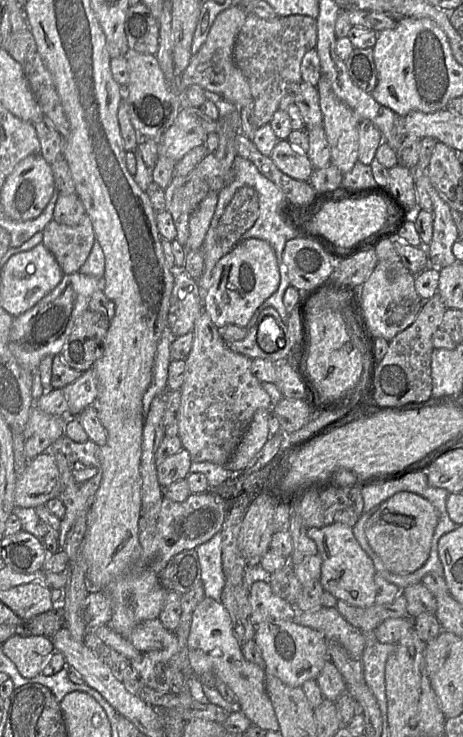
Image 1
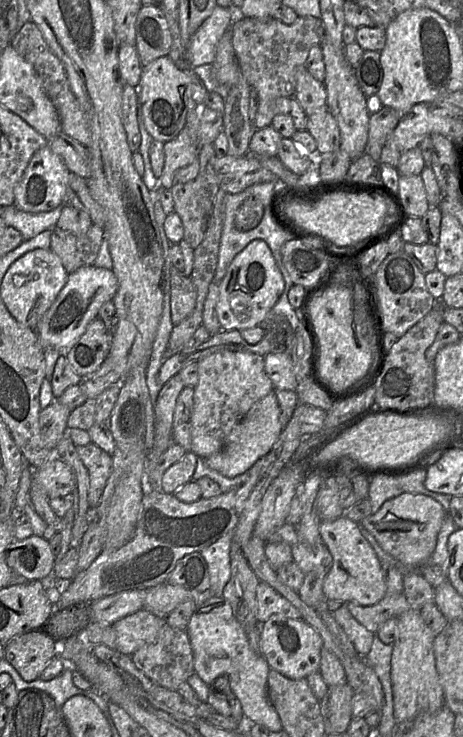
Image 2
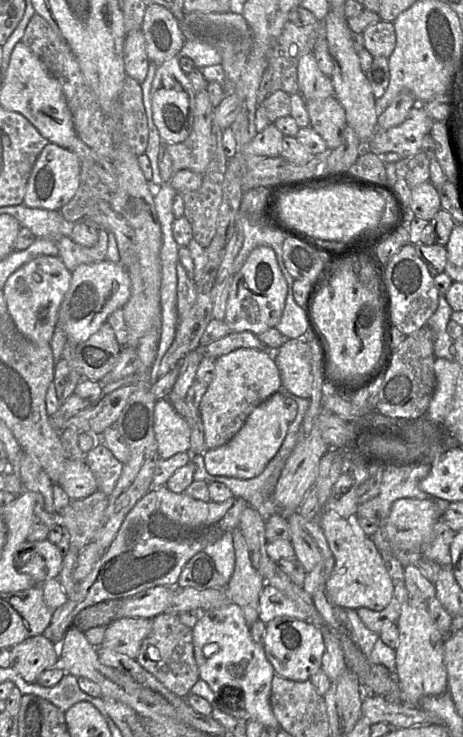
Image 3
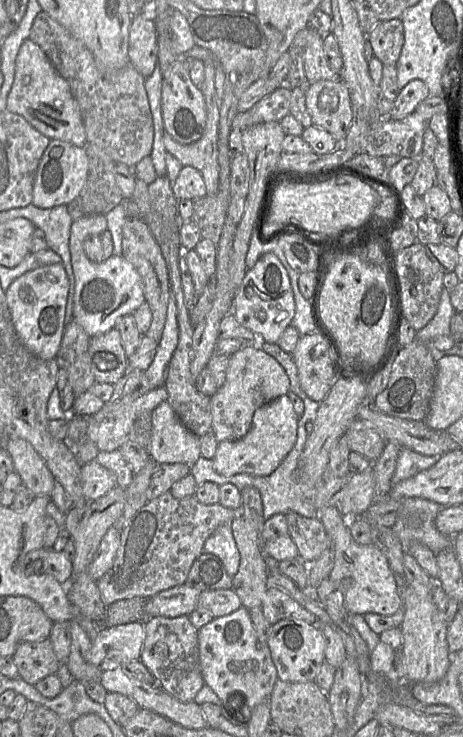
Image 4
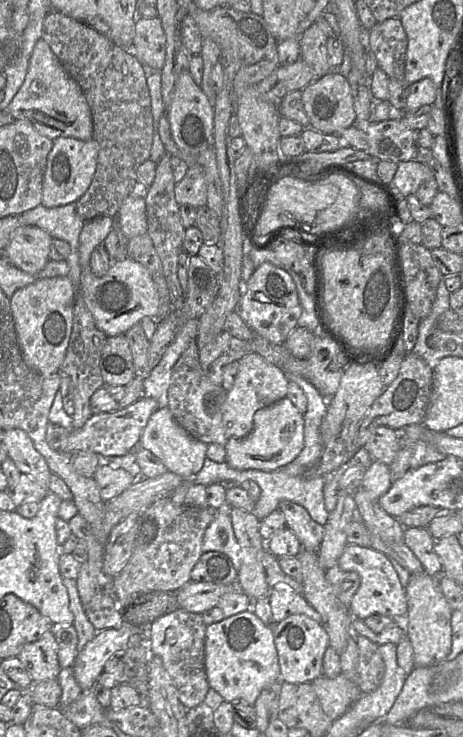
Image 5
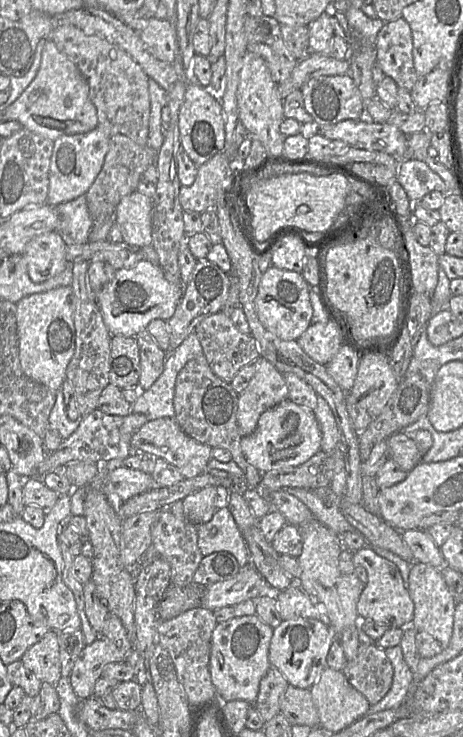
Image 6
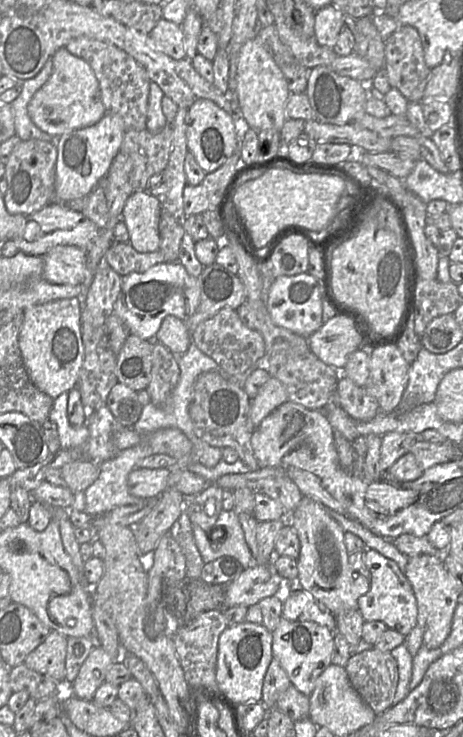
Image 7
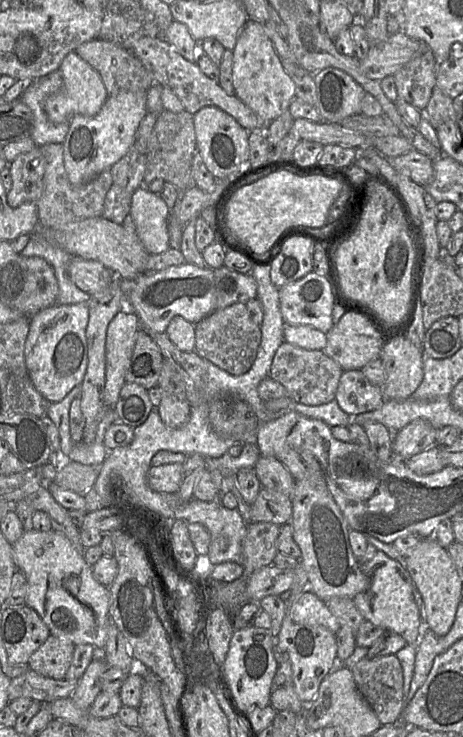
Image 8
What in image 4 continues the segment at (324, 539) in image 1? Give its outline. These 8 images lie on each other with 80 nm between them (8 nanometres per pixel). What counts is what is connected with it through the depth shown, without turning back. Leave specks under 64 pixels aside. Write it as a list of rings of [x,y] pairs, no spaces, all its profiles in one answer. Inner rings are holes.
[[[331,505],[323,507],[319,510],[319,519],[335,552],[334,566],[328,578],[336,585],[347,578],[353,582],[344,593],[344,603],[349,612],[360,615],[375,613],[388,616],[401,609],[403,600],[399,595],[399,587],[383,553],[372,543],[358,544],[351,535],[349,520],[341,515],[336,507]]]

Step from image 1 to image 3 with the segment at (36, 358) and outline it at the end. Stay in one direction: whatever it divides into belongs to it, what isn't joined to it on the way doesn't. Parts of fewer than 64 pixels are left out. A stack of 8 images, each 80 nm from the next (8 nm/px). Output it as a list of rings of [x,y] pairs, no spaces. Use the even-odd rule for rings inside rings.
[[[104,260],[79,265],[71,272],[71,284],[58,312],[57,328],[64,331],[67,341],[74,344],[84,342],[106,323],[112,312],[122,309],[130,295],[130,278],[120,263]]]

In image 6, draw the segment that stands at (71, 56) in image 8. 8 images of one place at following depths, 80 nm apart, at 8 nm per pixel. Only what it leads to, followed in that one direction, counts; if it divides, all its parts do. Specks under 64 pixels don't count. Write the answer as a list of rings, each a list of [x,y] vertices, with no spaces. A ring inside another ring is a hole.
[[[50,39],[43,45],[35,78],[1,114],[3,121],[18,121],[24,128],[52,141],[62,135],[87,133],[98,126],[97,111],[90,99],[86,78]]]

